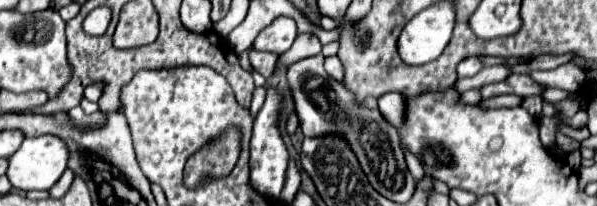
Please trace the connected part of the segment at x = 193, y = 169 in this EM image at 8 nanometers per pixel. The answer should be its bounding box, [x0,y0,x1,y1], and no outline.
[187,126,241,186]

